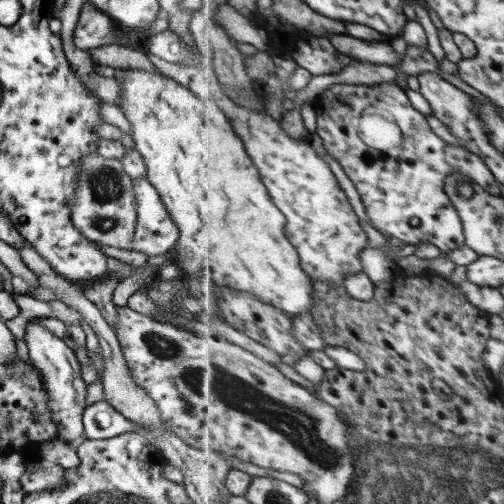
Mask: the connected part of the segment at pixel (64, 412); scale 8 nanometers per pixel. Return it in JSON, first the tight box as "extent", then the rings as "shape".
{"extent":[25,318,88,443],"shape":[[[32,318],[25,328],[26,346],[28,346],[29,360],[39,370],[41,381],[47,393],[47,404],[51,412],[51,419],[58,427],[56,438],[70,443],[84,436],[82,413],[86,406],[88,385],[82,378],[82,371],[75,352],[66,346],[64,339],[60,339],[52,331],[40,325],[36,318]]]}

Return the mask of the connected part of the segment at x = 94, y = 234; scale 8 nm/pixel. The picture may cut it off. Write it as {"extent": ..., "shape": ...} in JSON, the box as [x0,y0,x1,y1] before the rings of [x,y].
{"extent":[70,153,137,250],"shape":[[[97,153],[85,156],[79,166],[75,198],[70,203],[72,224],[91,241],[131,250],[137,222],[134,183],[135,179],[124,172],[123,164],[118,159],[104,158]]]}

